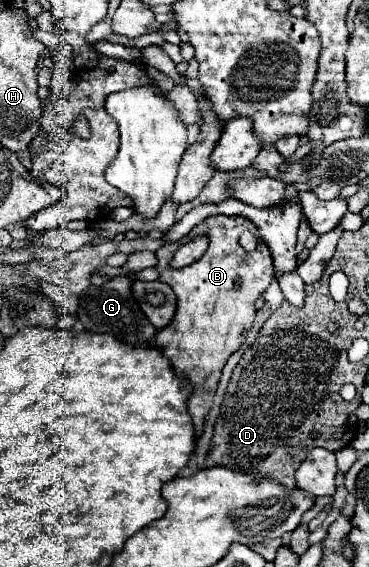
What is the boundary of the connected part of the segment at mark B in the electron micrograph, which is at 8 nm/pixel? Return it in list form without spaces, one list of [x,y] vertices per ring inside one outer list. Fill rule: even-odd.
[[[211,215],[197,227],[193,227],[177,243],[163,245],[157,251],[159,279],[173,287],[177,295],[177,313],[173,321],[157,333],[155,347],[173,363],[175,373],[183,375],[191,385],[187,411],[193,417],[197,439],[201,437],[207,415],[211,413],[211,403],[219,385],[221,371],[227,359],[245,343],[249,329],[253,327],[253,319],[257,313],[255,299],[273,281],[273,263],[269,249],[259,239],[257,249],[245,253],[245,249],[239,245],[239,235],[243,231],[251,231],[253,235],[257,235],[255,225],[245,217]],[[195,235],[209,237],[209,249],[205,251],[205,255],[187,267],[169,269],[173,253]]]

